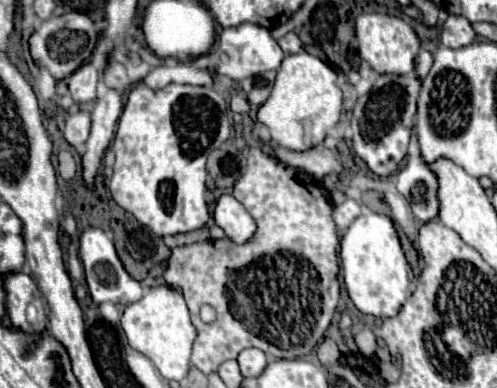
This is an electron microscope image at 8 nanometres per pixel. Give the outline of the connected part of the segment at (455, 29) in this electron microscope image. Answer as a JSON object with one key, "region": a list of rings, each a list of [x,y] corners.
{"region":[[[450,16],[442,28],[442,44],[448,48],[462,48],[476,40],[476,32],[462,16]]]}

